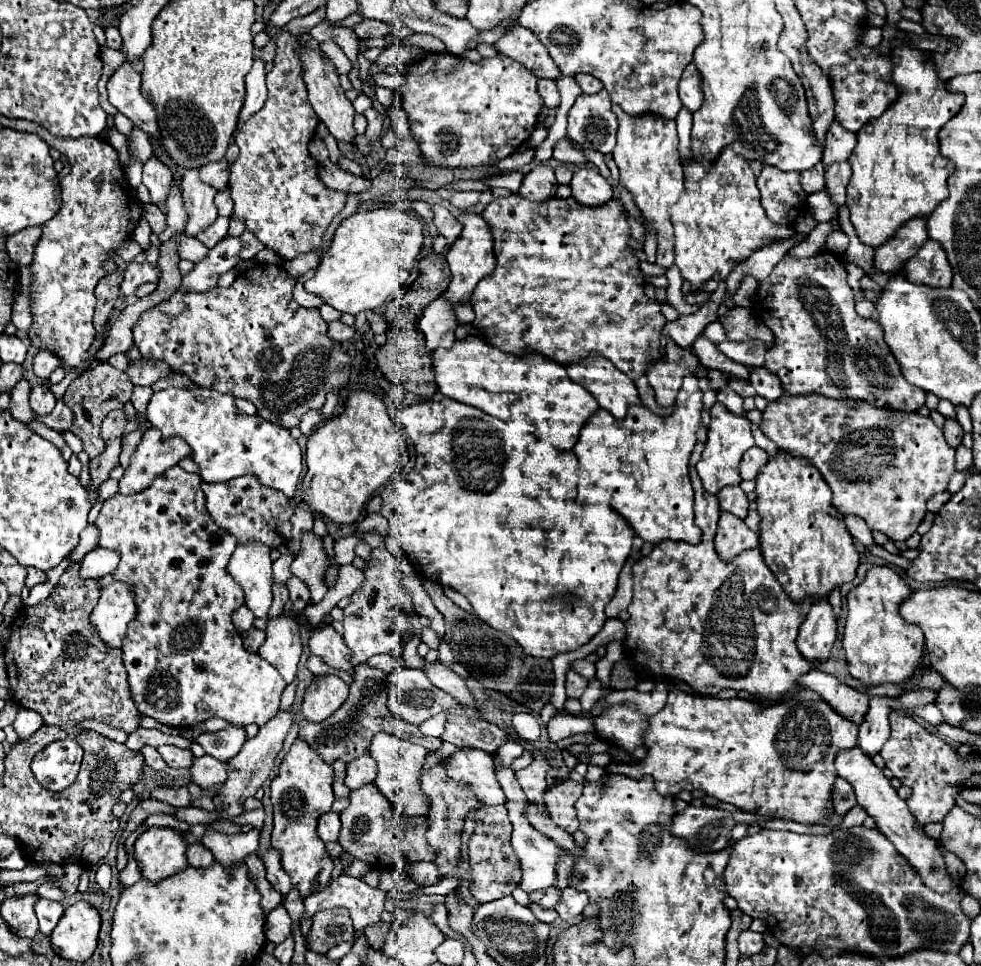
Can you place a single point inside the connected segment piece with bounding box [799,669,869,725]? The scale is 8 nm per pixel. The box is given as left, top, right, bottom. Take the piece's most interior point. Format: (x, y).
(852, 704)

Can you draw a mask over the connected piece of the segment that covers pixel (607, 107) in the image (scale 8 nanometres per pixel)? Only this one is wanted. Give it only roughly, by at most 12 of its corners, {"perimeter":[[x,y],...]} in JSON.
{"perimeter":[[605,89],[581,95],[567,115],[567,137],[607,155],[617,117]]}

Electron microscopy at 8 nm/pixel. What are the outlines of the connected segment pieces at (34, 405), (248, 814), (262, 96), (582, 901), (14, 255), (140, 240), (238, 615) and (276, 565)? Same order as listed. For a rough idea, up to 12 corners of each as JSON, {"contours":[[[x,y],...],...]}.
{"contours":[[[45,385],[31,391],[29,405],[39,417],[55,407],[55,397]],[[263,809],[245,811],[235,819],[237,825],[251,823],[263,827]],[[257,57],[247,75],[239,129],[267,99],[265,65]],[[563,887],[555,911],[563,921],[581,915],[587,901],[585,891]],[[27,227],[7,237],[7,253],[29,265],[41,227]],[[141,218],[133,231],[133,239],[142,250],[151,244],[148,222]],[[245,605],[235,611],[233,625],[243,633],[255,615]],[[281,553],[273,561],[273,575],[279,583],[287,583],[291,553]]]}

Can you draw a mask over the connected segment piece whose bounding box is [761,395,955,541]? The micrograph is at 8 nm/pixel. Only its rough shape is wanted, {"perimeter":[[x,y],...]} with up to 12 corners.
{"perimeter":[[783,395],[761,431],[905,541],[955,449],[931,417]]}

